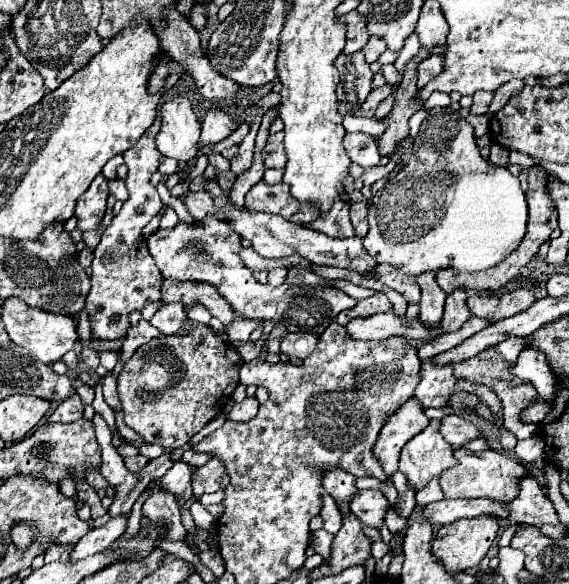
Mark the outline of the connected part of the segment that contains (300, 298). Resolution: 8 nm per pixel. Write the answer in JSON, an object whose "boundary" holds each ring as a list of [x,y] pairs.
{"boundary":[[[214,217],[196,223],[178,221],[174,229],[158,229],[148,239],[148,251],[164,279],[210,283],[238,315],[248,319],[272,319],[282,323],[286,331],[320,333],[340,311],[354,307],[354,299],[334,287],[300,287],[286,283],[280,287],[270,287],[258,283],[252,271],[242,263],[242,239],[226,221]]]}

